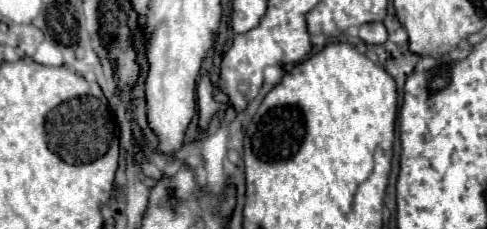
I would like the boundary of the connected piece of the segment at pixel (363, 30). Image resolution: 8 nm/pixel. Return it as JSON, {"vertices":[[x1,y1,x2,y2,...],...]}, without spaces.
{"vertices":[[370,22,370,24,362,24,358,28,358,36,370,44,370,46,376,46,376,44,384,44,386,42,386,28,382,22]]}

